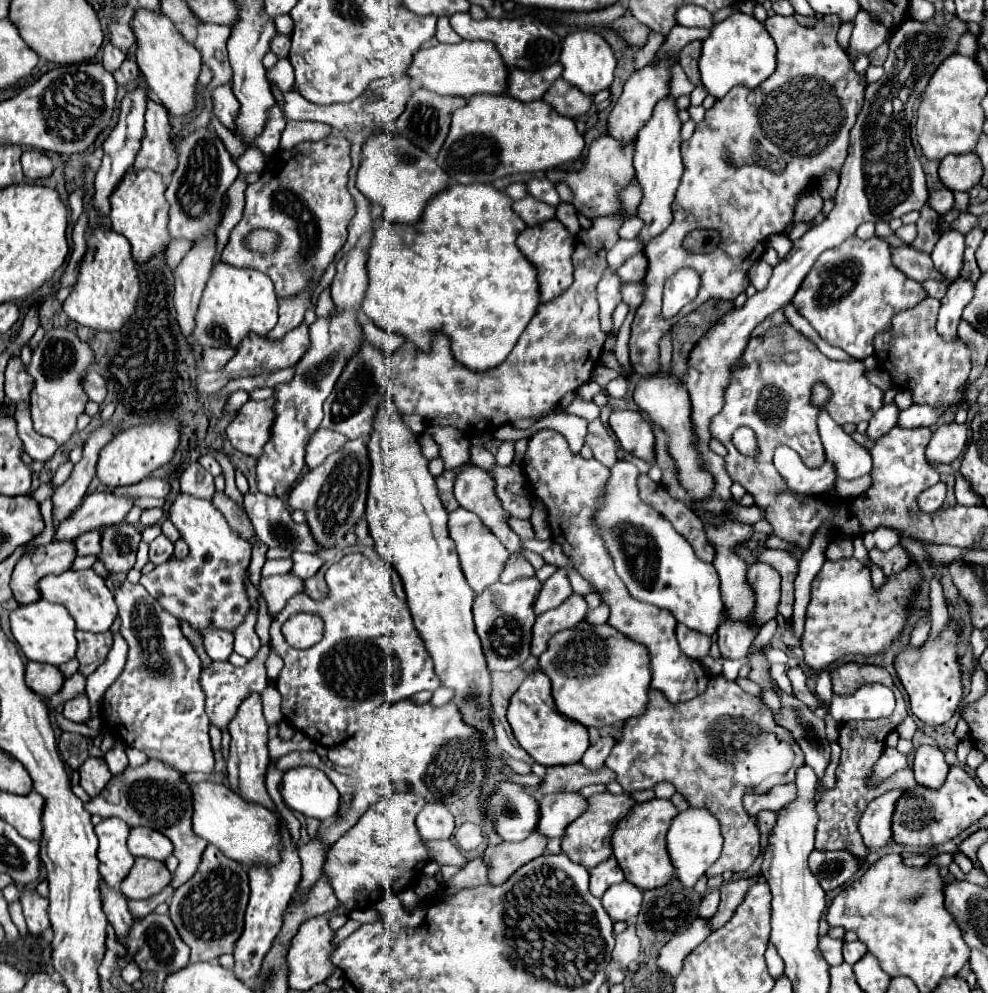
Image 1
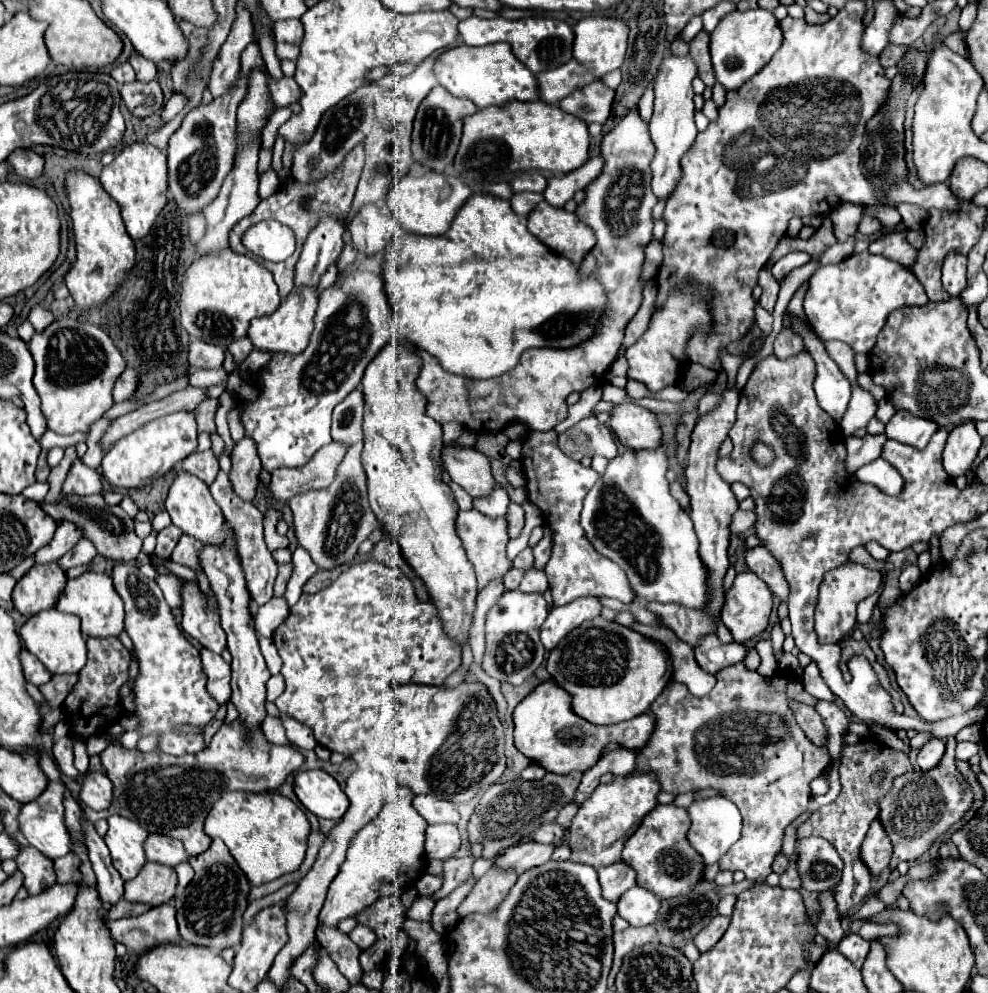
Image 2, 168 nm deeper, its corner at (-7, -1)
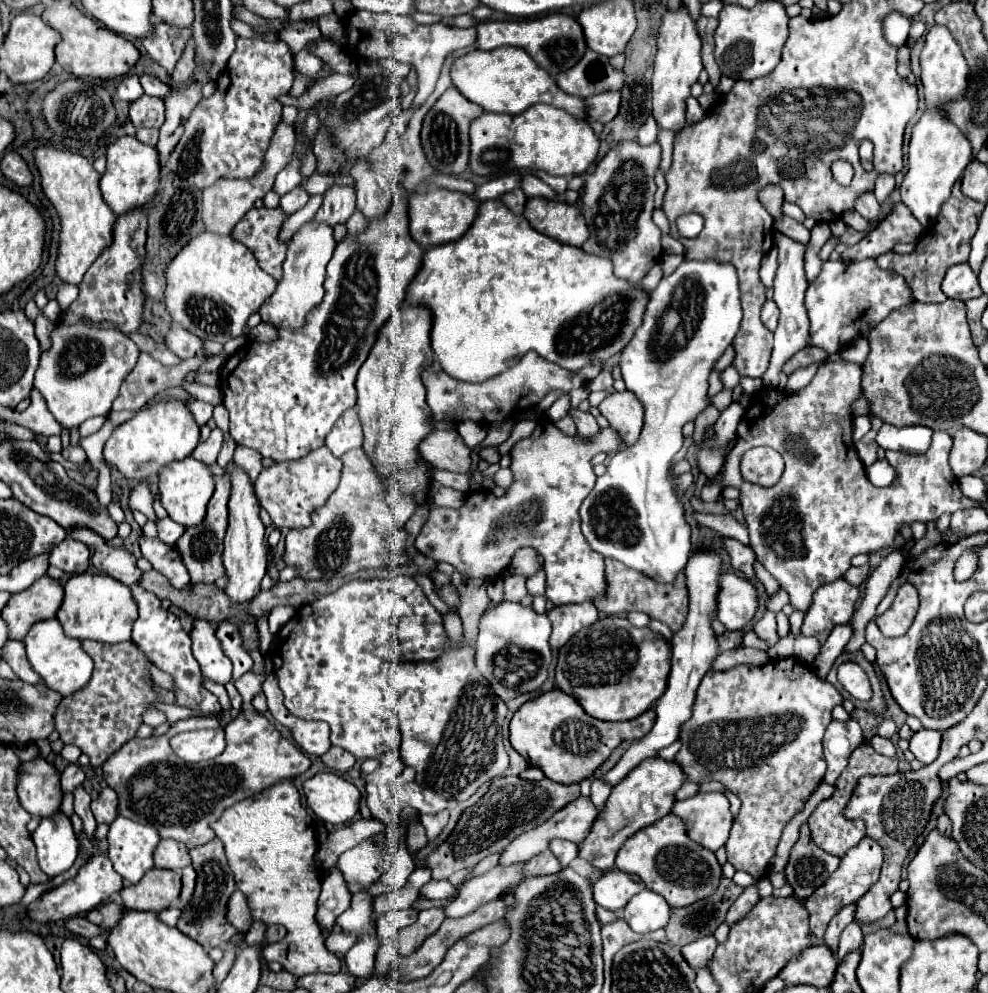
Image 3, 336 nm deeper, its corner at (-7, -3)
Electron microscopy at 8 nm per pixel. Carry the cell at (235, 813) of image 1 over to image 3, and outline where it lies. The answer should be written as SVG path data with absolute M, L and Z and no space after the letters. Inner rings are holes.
M284 778L278 784L266 788L260 794L254 794L232 808L226 808L226 812L212 824L212 830L222 840L230 870L234 872L236 888L246 896L250 916L252 920L270 924L280 924L288 930L288 952L274 952L274 962L280 962L288 972L294 976L304 976L310 972L340 972L342 962L336 956L330 956L324 946L322 930L316 924L316 900L320 894L320 882L322 872L316 868L316 836L314 826L310 830L312 816L306 812L306 808L300 802L300 792L296 788L296 778Z

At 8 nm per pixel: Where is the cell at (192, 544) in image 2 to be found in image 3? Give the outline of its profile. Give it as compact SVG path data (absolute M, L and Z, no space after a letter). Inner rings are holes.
M220 476L216 480L216 490L208 502L208 512L206 512L202 524L186 528L182 538L176 542L182 562L184 562L186 570L190 572L190 582L194 582L194 584L198 584L198 582L214 584L220 576L226 574L226 568L222 564L222 552L224 552L224 534L226 534L226 526L228 526L228 520L226 520L226 516L228 516L226 504L228 504L228 496L230 496L228 488L230 488L228 476Z

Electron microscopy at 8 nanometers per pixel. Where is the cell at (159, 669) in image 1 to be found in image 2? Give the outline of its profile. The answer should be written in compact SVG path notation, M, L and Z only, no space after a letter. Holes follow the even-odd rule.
M118 564L118 566L114 566L112 578L114 578L116 592L124 600L124 610L126 610L126 618L124 618L126 628L124 630L128 632L130 640L134 642L134 652L136 652L138 666L140 666L140 674L138 674L138 678L134 682L134 704L136 704L134 714L140 720L138 734L140 736L158 734L158 738L160 738L158 748L162 752L174 754L174 756L182 756L182 754L190 754L190 752L194 754L194 752L204 750L206 744L204 744L204 732L202 730L196 732L196 734L184 734L184 732L178 730L184 724L186 726L204 728L214 718L214 714L218 712L218 704L206 692L206 674L204 674L204 668L202 668L200 652L182 634L182 630L180 630L180 626L178 626L172 610L170 610L170 606L166 604L166 600L162 596L162 590L158 588L158 584L154 580L146 578L138 570L136 564Z

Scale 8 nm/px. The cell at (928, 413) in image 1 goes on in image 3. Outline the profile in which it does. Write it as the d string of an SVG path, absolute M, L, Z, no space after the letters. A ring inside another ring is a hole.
M882 424L876 442L884 450L902 450L910 454L924 454L930 448L932 430L930 428L894 428L892 424Z

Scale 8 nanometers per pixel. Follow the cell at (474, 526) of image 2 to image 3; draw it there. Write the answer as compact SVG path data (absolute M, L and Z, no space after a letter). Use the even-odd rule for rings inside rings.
M542 418L538 422L536 430L532 432L532 436L518 440L514 444L514 448L510 450L510 456L512 456L510 470L514 474L514 482L510 484L506 494L502 498L496 498L494 494L490 494L486 490L476 490L476 492L468 490L464 504L458 510L434 506L428 522L416 536L418 552L422 552L424 556L432 558L432 560L442 560L442 562L452 564L466 578L484 578L484 580L492 582L504 574L504 570L510 566L510 560L518 548L530 546L544 558L545 596L554 605L580 603L586 602L586 600L592 602L594 598L602 596L602 592L606 588L604 586L606 584L604 556L600 556L598 552L594 552L588 546L588 542L580 530L580 512L578 510L580 510L580 504L584 502L584 498L592 492L592 488L596 484L596 474L590 464L592 456L596 456L600 452L606 452L606 454L616 452L620 446L622 446L622 438L610 426L598 430L598 434L594 434L590 440L584 440L584 438L580 440L580 436L566 436L564 432L560 432L554 426L554 422Z

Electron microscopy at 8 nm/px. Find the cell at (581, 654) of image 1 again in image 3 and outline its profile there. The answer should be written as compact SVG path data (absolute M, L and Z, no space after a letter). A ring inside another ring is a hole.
M604 616L574 634L562 648L556 666L556 686L574 696L582 708L606 722L632 720L664 694L670 674L672 644L650 628L636 628L626 616Z

